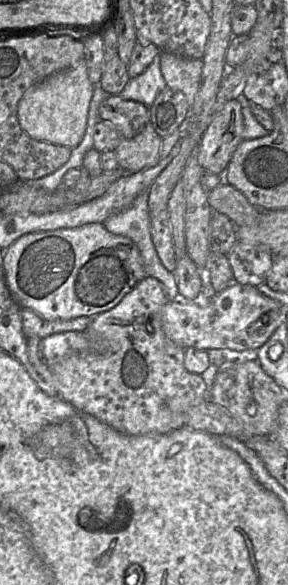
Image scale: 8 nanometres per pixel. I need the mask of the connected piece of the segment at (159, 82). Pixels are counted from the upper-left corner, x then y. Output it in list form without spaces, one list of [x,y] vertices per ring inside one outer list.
[[[161,53],[140,75],[130,78],[120,97],[144,104],[148,108],[157,95],[167,86],[161,73]]]

